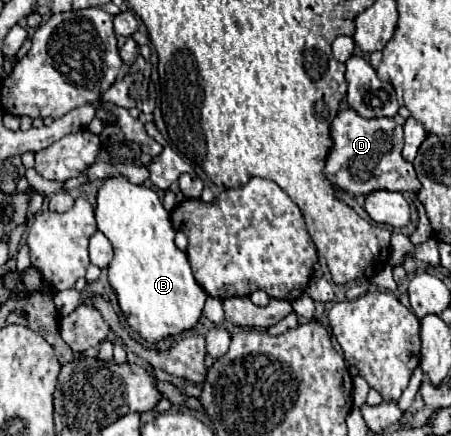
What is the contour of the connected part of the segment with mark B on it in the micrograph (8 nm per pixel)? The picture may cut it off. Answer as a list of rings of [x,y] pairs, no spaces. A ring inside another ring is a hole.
[[[125,177],[105,179],[97,195],[95,217],[97,217],[97,229],[113,243],[115,257],[109,263],[109,285],[117,295],[119,307],[125,315],[125,323],[149,343],[157,343],[171,335],[193,329],[203,313],[203,303],[207,299],[207,293],[195,281],[187,255],[173,243],[175,229],[171,227],[169,213],[165,211],[157,193],[145,185],[133,185]]]

